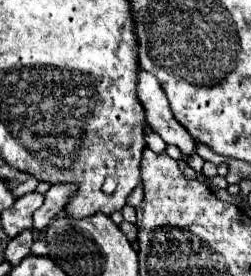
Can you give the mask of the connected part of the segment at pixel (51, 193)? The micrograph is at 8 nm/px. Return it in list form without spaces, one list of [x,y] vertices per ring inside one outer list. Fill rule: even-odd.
[[[67,184],[51,186],[45,194],[43,206],[39,210],[35,210],[35,214],[33,214],[33,228],[43,230],[45,226],[49,226],[49,222],[63,212],[63,206],[67,204],[67,198],[73,192],[75,192],[75,186],[67,186]]]

